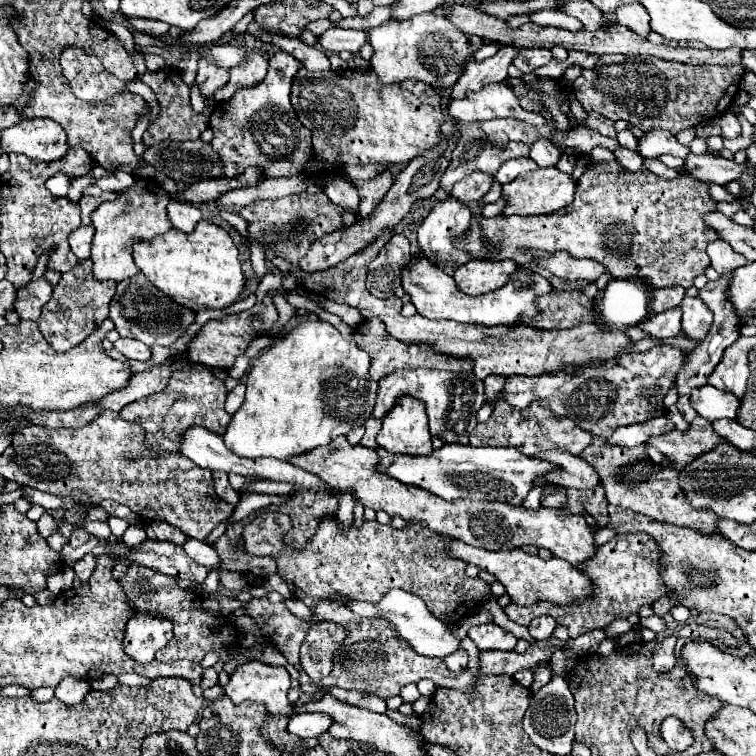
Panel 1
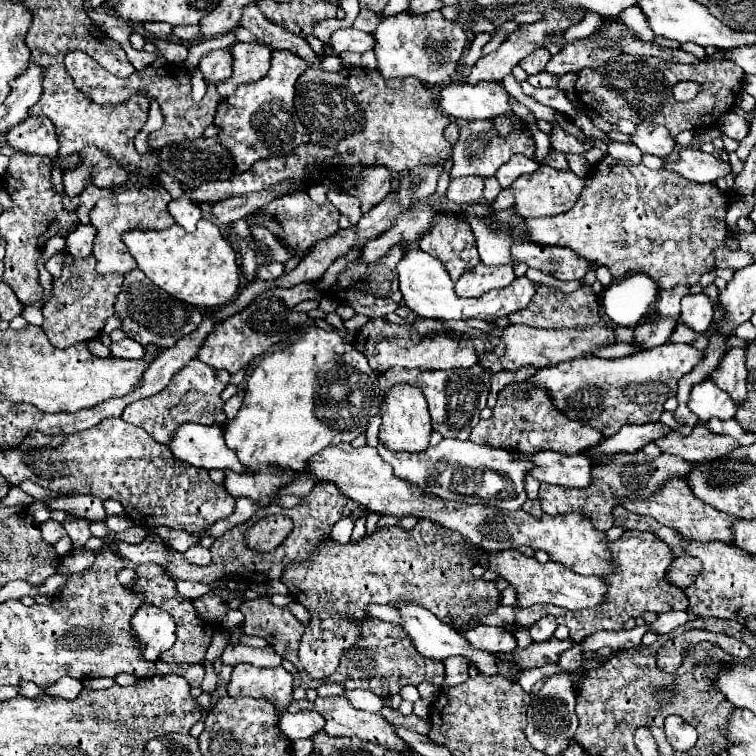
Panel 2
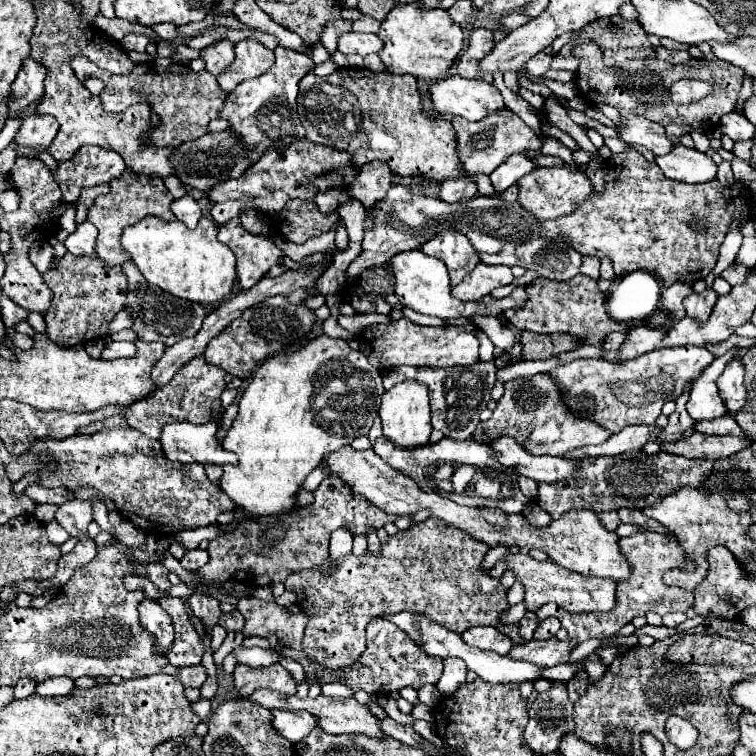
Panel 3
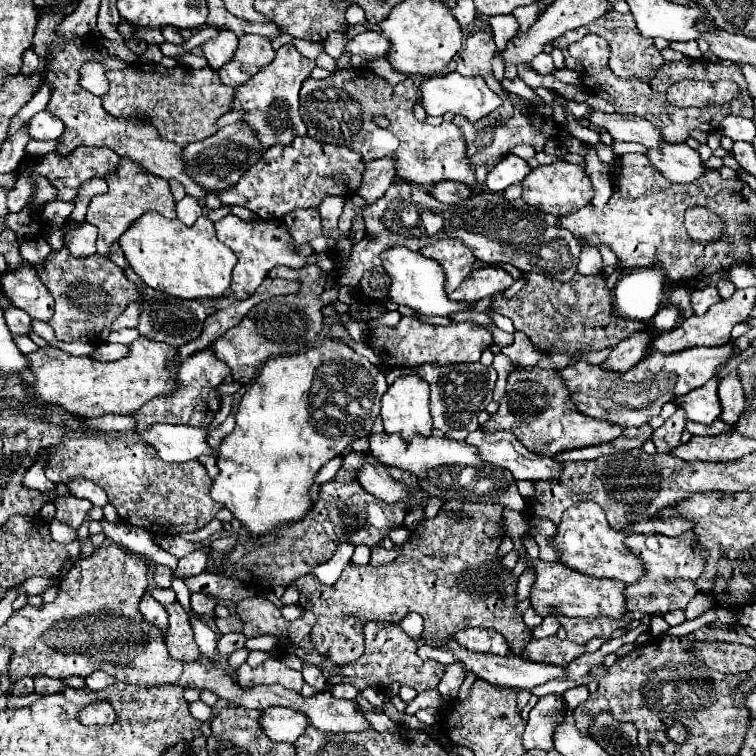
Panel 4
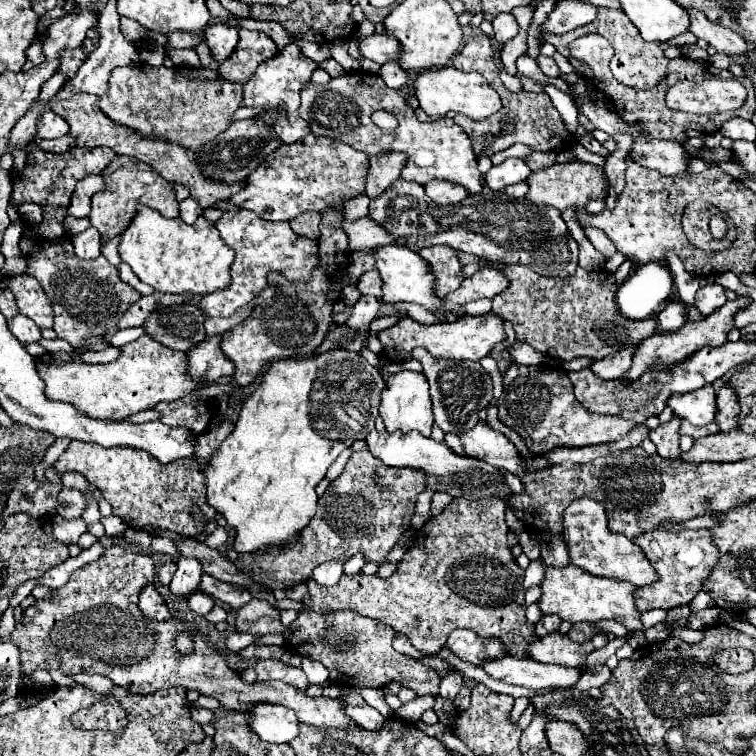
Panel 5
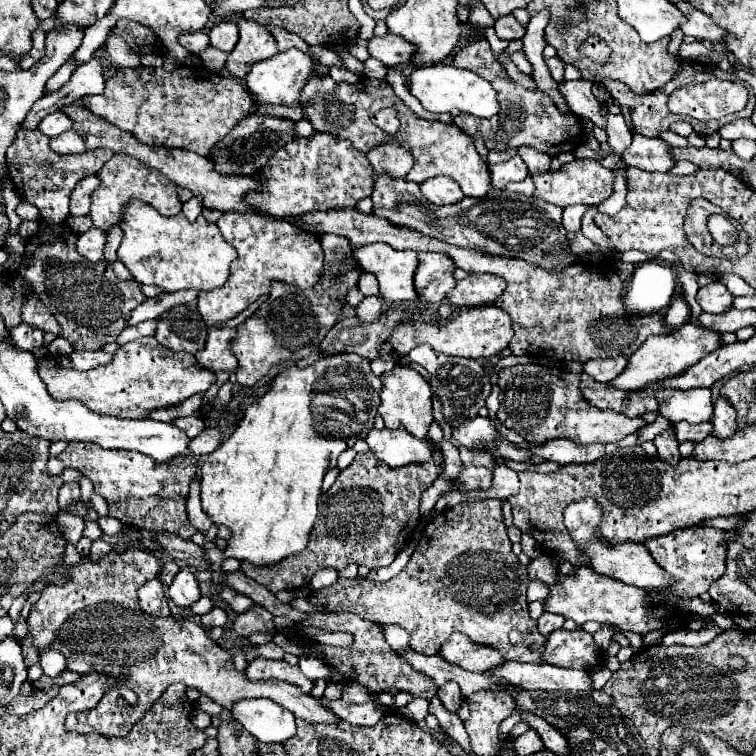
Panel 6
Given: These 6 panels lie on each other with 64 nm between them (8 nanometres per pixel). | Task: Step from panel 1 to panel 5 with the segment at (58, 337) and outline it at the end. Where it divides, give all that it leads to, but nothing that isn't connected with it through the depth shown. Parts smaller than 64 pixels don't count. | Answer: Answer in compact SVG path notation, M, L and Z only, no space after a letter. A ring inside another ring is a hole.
M66 240L48 242L42 252L30 256L26 272L40 280L46 296L52 300L54 332L72 346L88 346L90 338L96 336L108 342L114 332L118 332L118 312L126 312L130 304L140 298L140 292L122 282L116 266L112 266L104 256L82 260L72 252L70 242Z

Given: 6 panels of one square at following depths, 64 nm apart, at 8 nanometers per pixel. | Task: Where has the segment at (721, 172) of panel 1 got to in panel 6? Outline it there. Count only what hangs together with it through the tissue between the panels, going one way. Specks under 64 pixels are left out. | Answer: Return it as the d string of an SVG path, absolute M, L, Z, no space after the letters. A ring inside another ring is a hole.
M634 134L630 148L624 152L628 166L646 170L646 172L670 172L676 166L672 148L662 138L646 138Z

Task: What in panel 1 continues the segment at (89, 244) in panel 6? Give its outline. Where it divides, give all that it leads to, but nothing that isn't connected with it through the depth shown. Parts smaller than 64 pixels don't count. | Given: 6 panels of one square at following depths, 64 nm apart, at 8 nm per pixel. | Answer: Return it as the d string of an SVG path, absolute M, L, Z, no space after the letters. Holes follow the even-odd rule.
M80 226L80 228L76 228L76 230L68 236L70 248L80 260L84 260L84 258L90 256L92 234L94 234L94 228L92 228L92 226Z

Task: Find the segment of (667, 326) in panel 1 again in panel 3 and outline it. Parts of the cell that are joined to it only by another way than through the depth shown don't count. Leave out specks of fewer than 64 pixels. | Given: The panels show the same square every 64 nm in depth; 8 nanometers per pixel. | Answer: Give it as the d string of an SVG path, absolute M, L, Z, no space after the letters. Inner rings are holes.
M648 324L634 326L630 330L628 340L620 348L620 358L618 360L630 360L630 358L636 358L640 354L646 354L650 350L660 348L666 332L668 332L666 326L660 326L660 328L652 328Z

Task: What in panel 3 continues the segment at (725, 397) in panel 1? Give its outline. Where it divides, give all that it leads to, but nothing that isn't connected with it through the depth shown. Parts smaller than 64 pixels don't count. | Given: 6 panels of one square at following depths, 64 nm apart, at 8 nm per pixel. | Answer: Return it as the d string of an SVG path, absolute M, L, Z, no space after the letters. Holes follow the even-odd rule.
M734 348L728 354L716 358L708 368L704 368L700 378L692 384L690 400L688 400L686 408L688 408L688 414L696 422L712 420L718 416L728 416L728 408L726 408L726 402L720 398L720 390L716 386L716 380L718 380L720 370L726 366L726 362L736 354L738 354L738 350Z

